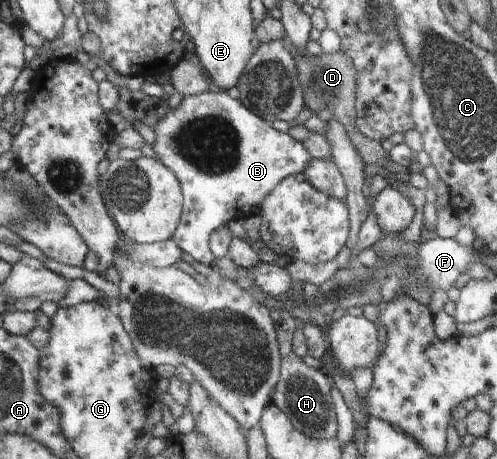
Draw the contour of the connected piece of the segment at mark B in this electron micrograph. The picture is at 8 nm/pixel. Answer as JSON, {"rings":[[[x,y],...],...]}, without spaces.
{"rings":[[[214,87],[205,93],[184,97],[176,109],[172,109],[162,121],[154,125],[153,130],[156,133],[156,143],[152,148],[157,161],[176,175],[183,194],[182,214],[172,241],[182,252],[208,266],[215,259],[209,249],[210,235],[218,227],[230,224],[233,220],[244,220],[250,213],[258,211],[262,199],[280,181],[304,173],[306,165],[312,161],[302,142],[295,141],[287,133],[276,131],[272,124],[251,113],[238,99],[233,99],[228,91]]]}

